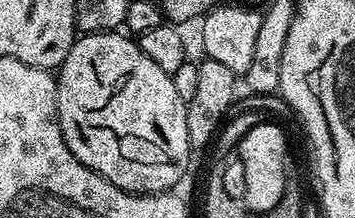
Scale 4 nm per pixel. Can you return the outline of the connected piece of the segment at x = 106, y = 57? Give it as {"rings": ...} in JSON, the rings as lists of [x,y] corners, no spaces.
{"rings":[[[120,31],[85,33],[77,36],[66,55],[66,59],[60,65],[58,76],[56,77],[56,118],[60,120],[60,130],[64,136],[65,143],[83,165],[90,167],[110,183],[114,183],[114,187],[125,189],[127,193],[163,193],[176,187],[172,185],[178,184],[183,179],[184,172],[188,169],[188,156],[190,156],[188,136],[186,135],[187,110],[187,104],[182,99],[178,99],[178,91],[174,91],[172,74],[164,71],[158,63],[150,59],[149,55],[144,54],[139,44],[131,36]]]}

